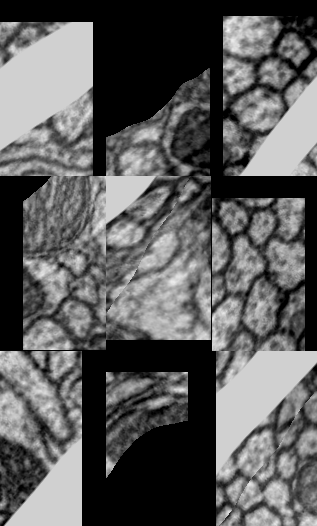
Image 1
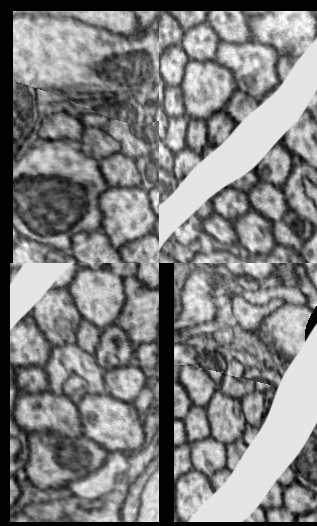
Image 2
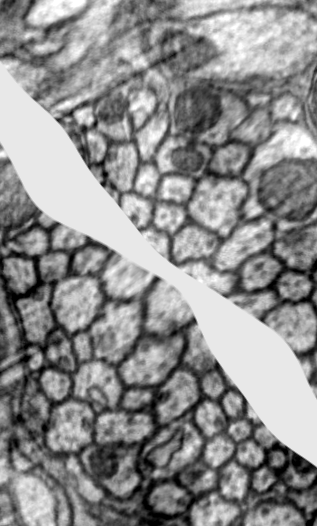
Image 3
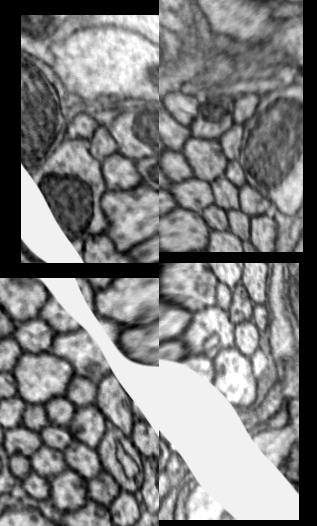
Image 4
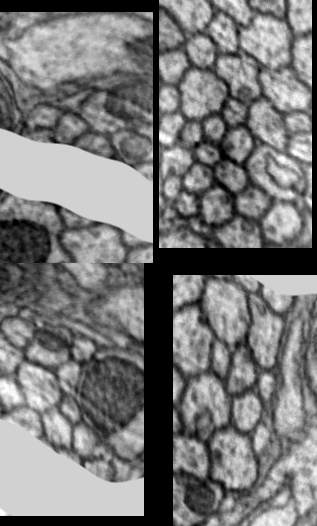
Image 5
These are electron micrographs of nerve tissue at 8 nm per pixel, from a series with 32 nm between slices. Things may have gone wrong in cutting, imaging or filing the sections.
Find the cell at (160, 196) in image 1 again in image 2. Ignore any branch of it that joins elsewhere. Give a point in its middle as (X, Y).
(116, 351)

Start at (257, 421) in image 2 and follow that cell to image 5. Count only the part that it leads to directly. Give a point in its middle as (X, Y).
(68, 377)

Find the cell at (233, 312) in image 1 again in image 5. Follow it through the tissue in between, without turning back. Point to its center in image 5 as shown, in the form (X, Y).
(266, 123)

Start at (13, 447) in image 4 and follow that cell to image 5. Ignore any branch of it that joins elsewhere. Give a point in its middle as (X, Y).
(174, 161)

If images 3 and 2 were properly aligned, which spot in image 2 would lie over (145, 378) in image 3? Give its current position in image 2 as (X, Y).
(26, 357)

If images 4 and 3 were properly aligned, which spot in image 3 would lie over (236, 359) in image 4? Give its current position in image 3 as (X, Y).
(69, 409)

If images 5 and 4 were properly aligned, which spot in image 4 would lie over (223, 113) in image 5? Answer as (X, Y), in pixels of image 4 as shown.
(69, 394)

